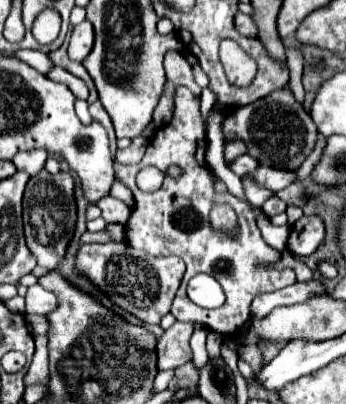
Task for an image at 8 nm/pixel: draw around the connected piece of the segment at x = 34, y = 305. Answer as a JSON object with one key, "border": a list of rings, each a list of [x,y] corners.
{"border":[[[40,283],[28,287],[26,293],[26,313],[28,315],[44,315],[56,307],[56,295],[46,291]]]}

